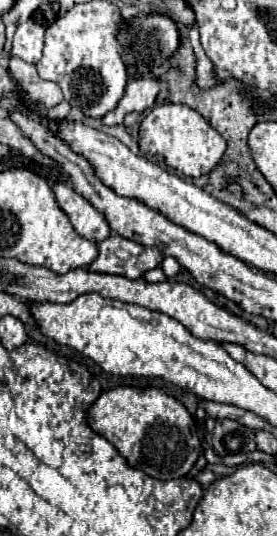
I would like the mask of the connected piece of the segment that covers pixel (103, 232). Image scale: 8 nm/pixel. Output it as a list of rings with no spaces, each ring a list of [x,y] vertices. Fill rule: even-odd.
[[[56,183],[52,189],[60,209],[70,217],[78,235],[96,243],[104,241],[110,235],[110,225],[106,217],[98,209],[94,209],[82,195],[78,195],[72,187]]]

